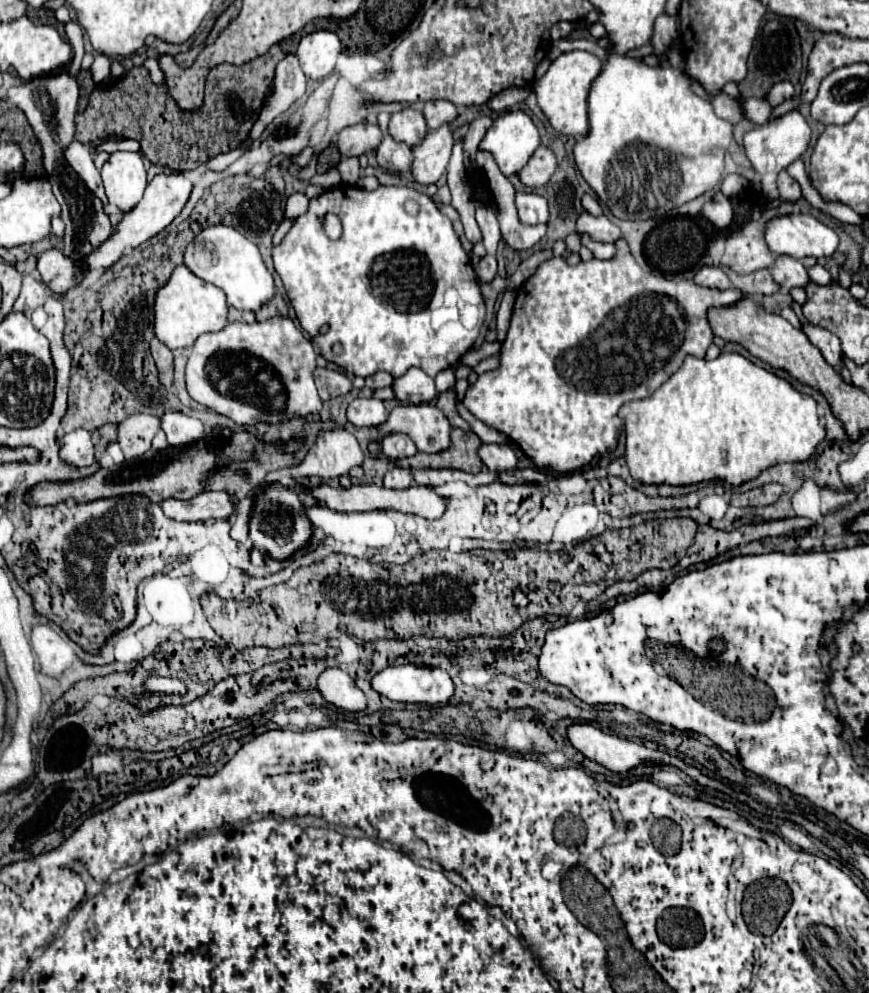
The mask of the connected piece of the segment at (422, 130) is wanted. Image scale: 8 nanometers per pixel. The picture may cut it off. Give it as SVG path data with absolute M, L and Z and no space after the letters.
M404 106L402 110L398 110L390 116L388 132L396 142L414 146L414 144L418 144L418 140L422 140L422 136L428 132L428 128L426 128L426 120L424 120L422 112L418 112L412 106Z

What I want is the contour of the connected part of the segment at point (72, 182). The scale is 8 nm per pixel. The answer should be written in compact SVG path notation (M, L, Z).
M60 70L56 74L50 72L44 76L32 78L30 82L24 82L22 86L10 88L8 100L26 114L26 118L42 146L46 178L50 180L52 192L62 206L60 218L66 224L64 252L72 260L80 262L80 258L84 254L98 248L98 244L102 244L102 240L106 240L106 236L110 236L112 224L102 210L102 202L96 196L92 196L92 192L86 188L86 184L82 184L80 176L70 168L66 154L64 154L64 150L76 140L74 138L74 132L76 132L74 120L76 120L76 108L78 108L78 82L66 70Z

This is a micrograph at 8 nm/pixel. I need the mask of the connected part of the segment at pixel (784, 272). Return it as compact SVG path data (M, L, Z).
M778 256L768 270L770 270L772 278L780 286L786 286L786 288L794 288L794 286L802 288L810 282L806 268L800 264L800 260L792 258L792 256Z

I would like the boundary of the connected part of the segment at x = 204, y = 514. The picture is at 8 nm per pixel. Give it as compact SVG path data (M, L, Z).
M202 492L190 500L166 498L160 502L160 506L168 518L180 522L230 518L236 512L236 502L230 492Z

